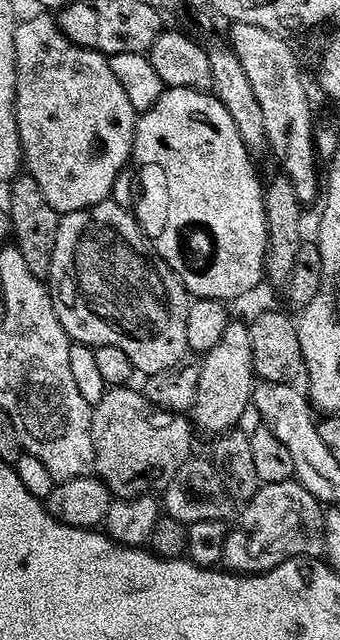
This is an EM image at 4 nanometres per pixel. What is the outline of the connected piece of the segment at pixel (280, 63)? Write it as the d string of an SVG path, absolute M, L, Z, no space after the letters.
M234 22L228 27L228 45L233 47L237 58L243 64L243 72L247 72L247 80L251 80L251 89L254 90L256 98L259 99L259 109L263 112L263 124L267 127L267 140L271 154L281 161L280 169L291 180L291 186L295 188L295 196L303 204L313 202L323 190L322 175L317 175L319 159L317 149L313 143L313 106L309 103L309 94L305 91L305 78L301 75L301 66L297 63L297 54L289 47L288 37L272 34L263 28L255 28L255 24L243 24Z

